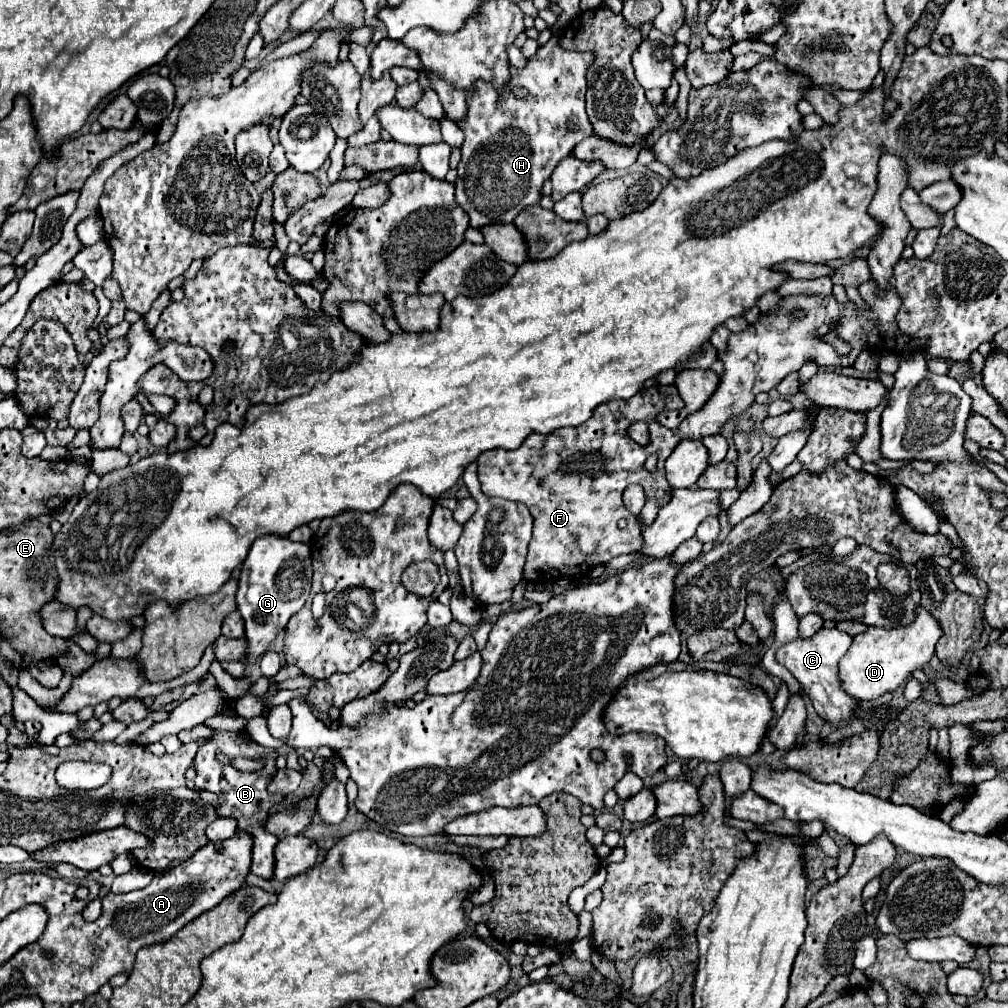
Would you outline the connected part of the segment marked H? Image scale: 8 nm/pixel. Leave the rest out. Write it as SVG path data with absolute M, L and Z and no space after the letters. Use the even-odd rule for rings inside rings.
M554 31L550 41L540 49L544 51L538 57L530 57L522 69L510 67L510 85L506 85L502 93L498 93L488 81L478 81L478 85L474 85L474 93L466 93L466 115L458 121L464 131L464 143L462 159L458 163L456 201L470 215L470 225L474 229L490 223L512 223L524 207L538 203L542 197L540 187L552 175L556 165L570 155L578 141L592 135L584 93L586 71L594 63L594 53L566 51L558 47L558 31ZM518 85L530 91L526 99L516 99L512 95L512 89ZM566 123L574 123L574 129L568 129Z

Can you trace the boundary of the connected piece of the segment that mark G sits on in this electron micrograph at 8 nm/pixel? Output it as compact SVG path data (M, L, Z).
M266 535L254 541L246 561L242 563L236 603L238 611L246 623L246 639L250 643L246 661L256 661L268 649L270 641L284 631L286 623L294 613L298 613L308 595L312 581L310 547L306 543L294 543L286 537Z

